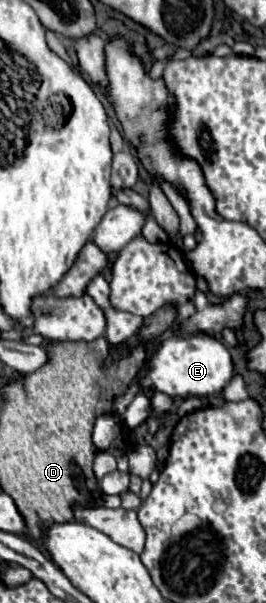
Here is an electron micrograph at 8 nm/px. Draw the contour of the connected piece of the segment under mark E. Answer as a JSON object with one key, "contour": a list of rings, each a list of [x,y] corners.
{"contour":[[[197,334],[185,338],[173,336],[163,340],[157,352],[151,356],[141,386],[145,392],[149,386],[155,386],[157,390],[169,394],[171,398],[189,398],[189,396],[205,398],[219,394],[229,384],[231,376],[233,376],[233,362],[223,342],[215,340],[209,334]]]}

